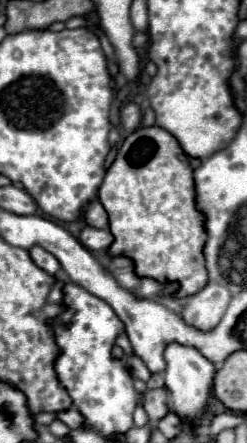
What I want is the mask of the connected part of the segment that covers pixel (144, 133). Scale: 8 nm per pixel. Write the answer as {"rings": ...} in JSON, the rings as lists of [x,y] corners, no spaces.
{"rings":[[[141,126],[129,134],[119,148],[113,164],[109,166],[105,180],[99,188],[99,202],[109,214],[109,230],[115,236],[115,242],[109,248],[111,256],[127,256],[135,262],[139,276],[149,276],[159,282],[179,282],[179,298],[199,292],[207,284],[207,268],[203,258],[203,246],[207,242],[205,218],[195,202],[195,184],[193,172],[201,164],[199,158],[183,154],[183,148],[167,130],[159,126]]]}

